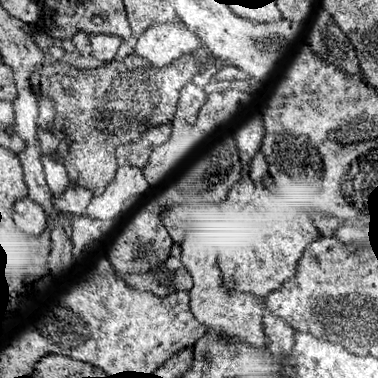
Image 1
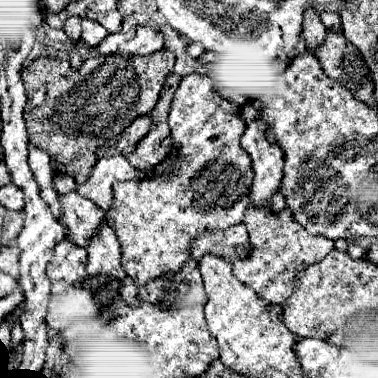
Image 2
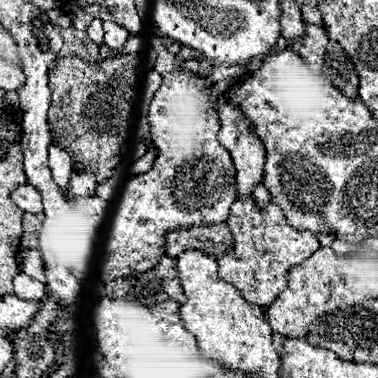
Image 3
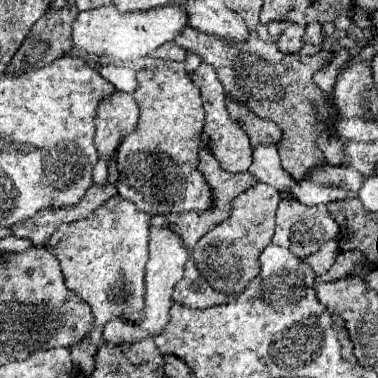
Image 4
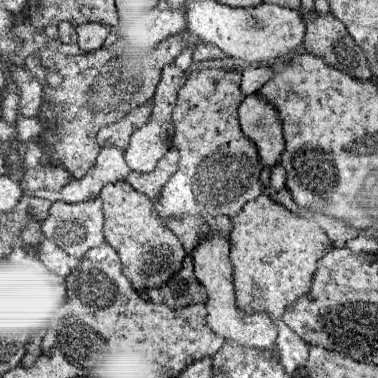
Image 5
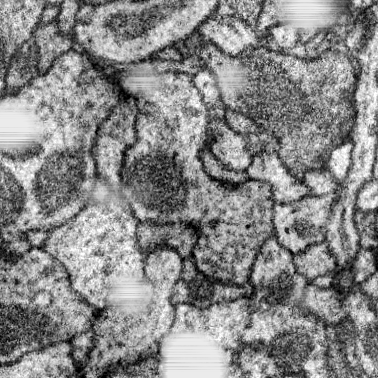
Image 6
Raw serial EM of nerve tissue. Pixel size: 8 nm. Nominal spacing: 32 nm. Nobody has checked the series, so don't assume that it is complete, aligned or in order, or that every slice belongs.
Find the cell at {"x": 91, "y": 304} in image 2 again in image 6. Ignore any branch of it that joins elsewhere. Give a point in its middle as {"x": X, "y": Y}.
{"x": 375, "y": 345}

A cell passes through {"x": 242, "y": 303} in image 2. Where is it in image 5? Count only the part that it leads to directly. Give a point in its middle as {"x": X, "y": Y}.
{"x": 213, "y": 269}

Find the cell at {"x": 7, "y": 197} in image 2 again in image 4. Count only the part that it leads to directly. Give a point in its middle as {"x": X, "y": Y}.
{"x": 374, "y": 194}

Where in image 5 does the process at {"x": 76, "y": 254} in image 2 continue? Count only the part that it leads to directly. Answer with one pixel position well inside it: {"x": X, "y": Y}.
{"x": 61, "y": 264}

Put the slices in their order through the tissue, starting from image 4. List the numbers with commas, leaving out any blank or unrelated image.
4, 5, 1, 6, 3, 2

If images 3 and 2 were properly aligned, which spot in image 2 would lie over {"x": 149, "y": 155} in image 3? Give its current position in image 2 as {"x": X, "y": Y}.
{"x": 170, "y": 157}

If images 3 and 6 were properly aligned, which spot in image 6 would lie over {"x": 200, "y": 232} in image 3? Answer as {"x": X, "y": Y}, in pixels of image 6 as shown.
{"x": 161, "y": 233}

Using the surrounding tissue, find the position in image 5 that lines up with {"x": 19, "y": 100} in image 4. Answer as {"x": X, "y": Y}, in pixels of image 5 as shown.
{"x": 358, "y": 100}

